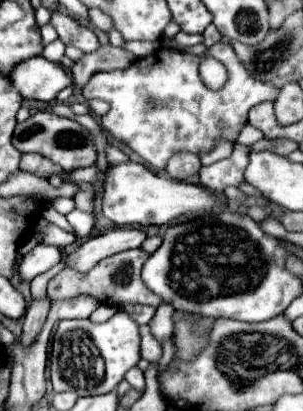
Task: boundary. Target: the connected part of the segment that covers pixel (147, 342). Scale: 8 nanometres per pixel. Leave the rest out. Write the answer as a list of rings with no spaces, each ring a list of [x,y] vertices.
[[[141,325],[141,327],[139,327],[139,333],[141,333],[141,357],[147,359],[149,363],[151,363],[151,361],[159,361],[159,357],[161,357],[161,347],[159,347],[157,341],[153,339],[149,327],[147,327],[147,325]]]

